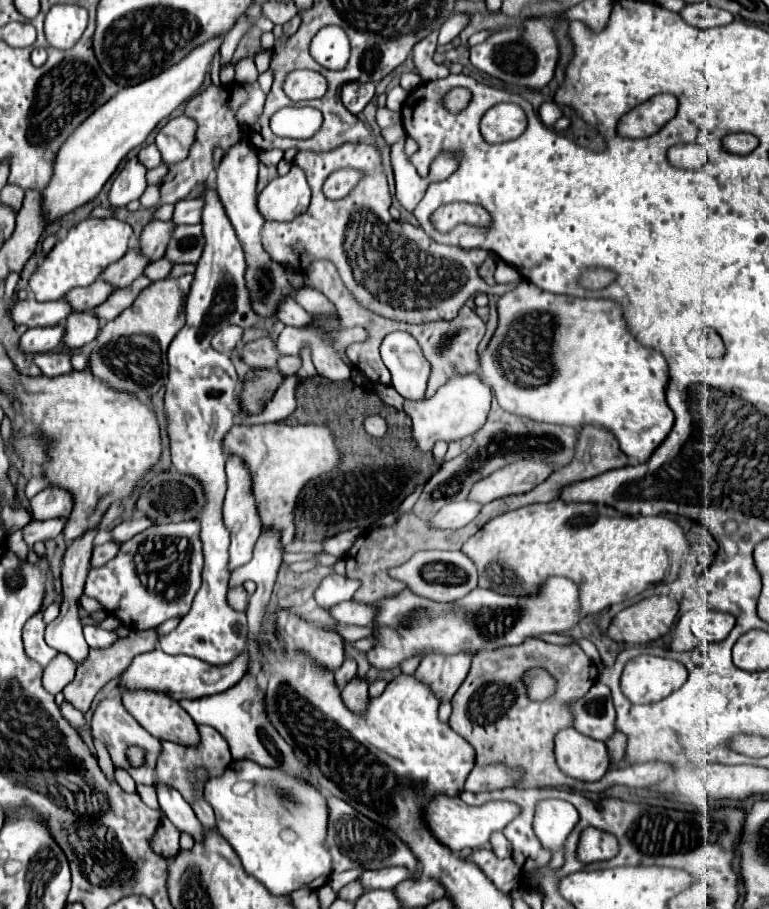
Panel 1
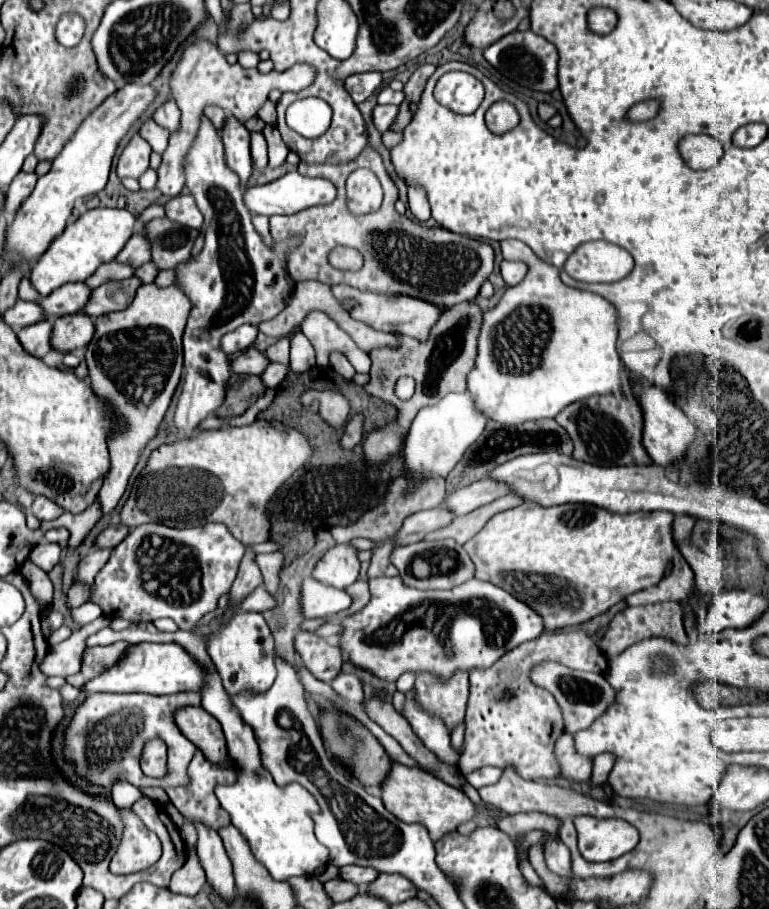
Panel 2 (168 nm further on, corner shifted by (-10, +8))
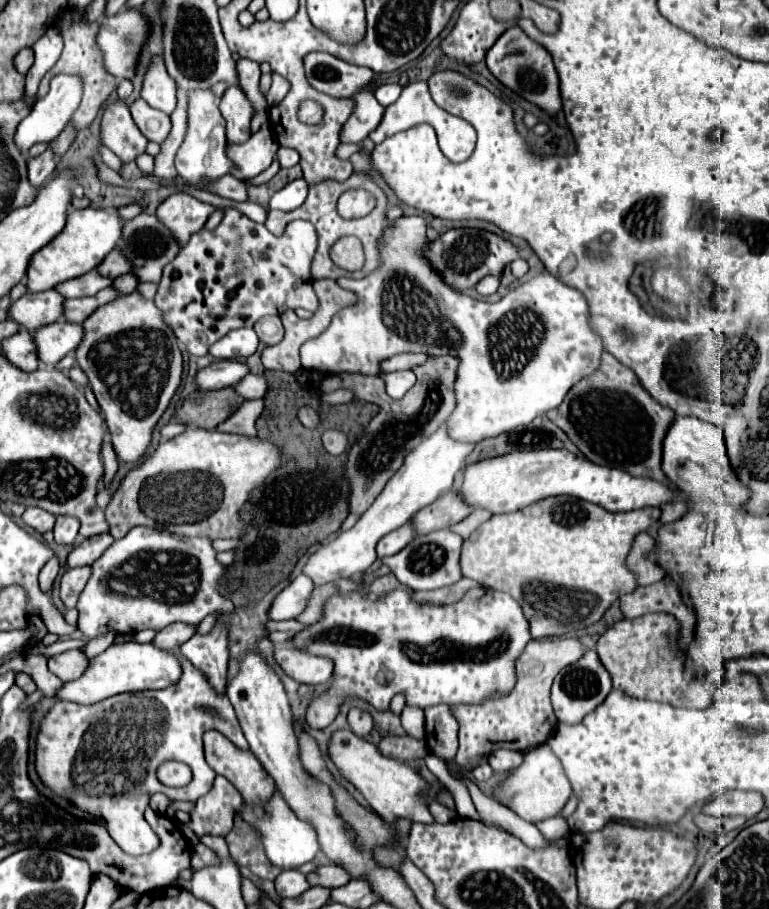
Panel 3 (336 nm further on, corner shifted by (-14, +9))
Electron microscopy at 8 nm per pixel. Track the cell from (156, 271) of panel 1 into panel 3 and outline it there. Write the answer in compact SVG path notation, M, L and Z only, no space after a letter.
M126 273L122 277L116 277L116 281L110 285L114 289L120 289L120 295L126 295L126 293L132 293L138 285L138 279L132 275L132 273Z

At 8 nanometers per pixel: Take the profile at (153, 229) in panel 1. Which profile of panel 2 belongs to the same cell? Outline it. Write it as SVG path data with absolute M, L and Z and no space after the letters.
M144 228L138 230L128 240L128 244L120 252L120 256L116 256L116 260L124 260L126 264L136 264L136 268L152 260L152 246L148 242L148 234L144 232Z

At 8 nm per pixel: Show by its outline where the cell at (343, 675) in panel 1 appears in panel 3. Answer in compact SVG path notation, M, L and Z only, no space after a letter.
M354 707L354 709L350 709L350 713L348 713L348 727L350 727L350 731L356 733L358 737L366 737L366 735L372 731L374 725L372 725L372 717L370 717L366 711Z

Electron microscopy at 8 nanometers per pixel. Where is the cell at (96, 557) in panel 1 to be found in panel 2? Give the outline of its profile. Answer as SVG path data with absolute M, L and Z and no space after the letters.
M96 548L92 550L88 556L84 556L80 562L78 562L78 572L76 572L76 578L82 580L82 582L92 582L96 572L108 562L112 554L112 548Z

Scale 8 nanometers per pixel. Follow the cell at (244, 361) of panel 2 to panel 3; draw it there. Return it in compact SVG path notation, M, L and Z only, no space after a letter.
M216 361L196 373L196 385L200 391L224 389L224 387L232 387L244 375L248 375L248 367L244 363Z

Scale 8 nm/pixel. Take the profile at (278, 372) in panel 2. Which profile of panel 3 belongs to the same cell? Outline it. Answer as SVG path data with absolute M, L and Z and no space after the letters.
M246 375L234 385L236 393L242 395L246 401L262 399L266 393L266 379L262 375Z

